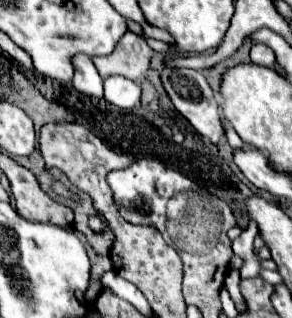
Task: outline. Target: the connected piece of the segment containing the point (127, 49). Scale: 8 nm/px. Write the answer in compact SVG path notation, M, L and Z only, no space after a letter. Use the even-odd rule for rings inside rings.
M127 32L111 54L93 58L93 64L99 70L101 78L119 74L129 80L139 80L149 68L149 58L151 48L145 44L145 40L133 32Z

